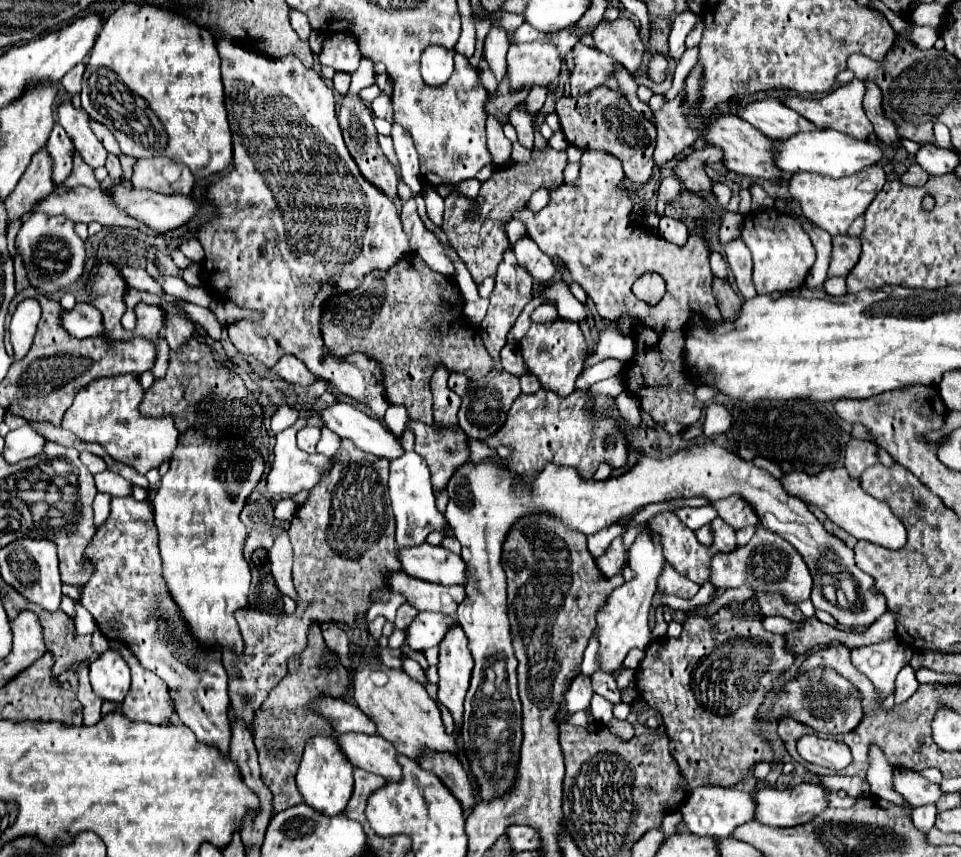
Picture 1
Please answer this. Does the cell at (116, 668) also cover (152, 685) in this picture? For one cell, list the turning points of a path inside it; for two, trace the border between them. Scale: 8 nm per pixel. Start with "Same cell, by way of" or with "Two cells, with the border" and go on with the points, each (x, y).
Two cells, with the border (118, 651), (121, 657), (128, 663), (131, 674), (129, 692), (123, 704), (119, 705)

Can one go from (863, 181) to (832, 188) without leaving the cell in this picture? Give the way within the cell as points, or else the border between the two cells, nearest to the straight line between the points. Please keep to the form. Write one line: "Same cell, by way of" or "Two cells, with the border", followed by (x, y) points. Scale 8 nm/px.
Same cell, by way of (847, 183)

